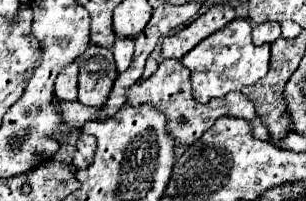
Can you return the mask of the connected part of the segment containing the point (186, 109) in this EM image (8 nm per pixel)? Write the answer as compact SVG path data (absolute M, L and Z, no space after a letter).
M163 60L157 68L157 72L147 78L147 80L137 80L125 96L125 106L143 106L143 104L151 104L155 106L161 114L165 114L167 118L167 134L175 140L175 146L189 146L193 142L197 142L217 120L219 116L235 116L235 118L243 118L247 122L251 122L253 128L253 136L257 140L267 140L269 132L267 126L257 118L253 104L239 92L239 94L227 94L227 98L213 98L207 104L199 104L193 100L191 94L191 74L189 70L183 66L181 60Z

